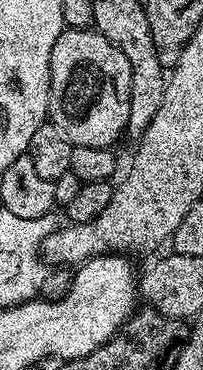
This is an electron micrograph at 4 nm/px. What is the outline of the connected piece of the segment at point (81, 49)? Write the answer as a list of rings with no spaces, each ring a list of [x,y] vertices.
[[[96,28],[88,29],[67,29],[59,35],[59,39],[55,39],[55,47],[51,47],[51,67],[49,68],[49,117],[52,124],[57,125],[63,135],[67,135],[67,139],[71,144],[82,145],[83,147],[103,147],[108,149],[116,146],[116,141],[120,139],[129,127],[129,112],[131,111],[131,63],[127,63],[127,55],[123,55],[123,51],[119,51],[119,47],[115,47],[115,43],[111,43],[102,33],[97,32]]]

